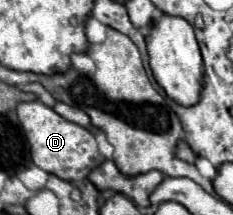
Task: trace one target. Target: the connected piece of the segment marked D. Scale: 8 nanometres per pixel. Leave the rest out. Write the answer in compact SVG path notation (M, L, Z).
M33 100L19 104L17 116L29 140L31 160L45 172L55 174L57 178L67 182L81 182L89 176L89 172L93 172L97 166L105 162L105 158L97 150L97 142L91 130L61 118L53 108L45 106L43 102Z

